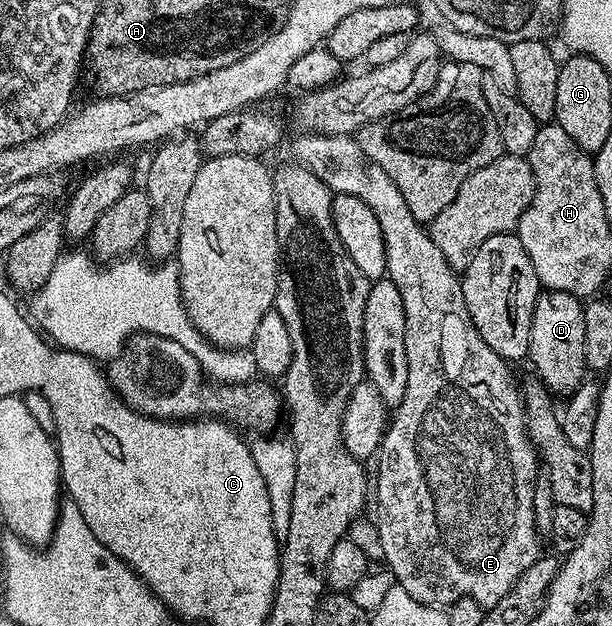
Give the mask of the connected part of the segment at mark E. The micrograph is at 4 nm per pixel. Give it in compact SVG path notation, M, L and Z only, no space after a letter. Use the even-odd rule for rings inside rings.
M324 133L299 135L299 138L291 145L291 153L295 156L292 158L298 164L306 165L313 171L313 175L317 175L317 179L324 181L331 189L332 194L353 195L364 201L373 211L373 215L377 215L377 223L381 223L381 231L385 239L386 276L401 291L401 303L405 307L405 359L409 363L409 383L405 383L405 395L394 410L387 432L383 435L383 443L379 446L377 454L379 474L376 477L374 474L373 477L373 505L375 501L375 513L379 516L379 549L383 552L384 559L387 560L384 561L386 568L390 569L397 584L405 591L409 591L409 595L413 595L413 599L417 599L417 603L450 607L457 599L472 597L474 601L484 607L495 605L501 599L505 599L505 595L509 595L513 583L517 583L519 576L525 571L529 571L529 567L533 567L533 563L541 555L541 549L539 549L541 535L537 531L533 519L537 454L534 445L531 444L531 438L527 436L527 421L523 418L523 395L517 381L515 385L514 379L511 378L512 366L504 361L501 355L497 355L497 351L493 351L493 347L489 347L489 343L485 343L485 339L481 339L481 335L465 307L465 295L460 274L445 259L441 247L437 247L437 243L433 243L430 232L415 218L413 211L409 211L409 207L405 203L405 195L401 195L401 191L397 191L393 179L389 179L389 175L385 175L385 171L381 171L381 167L377 167L377 163L373 163L373 159L369 159L365 155L365 151L354 136L327 137Z

